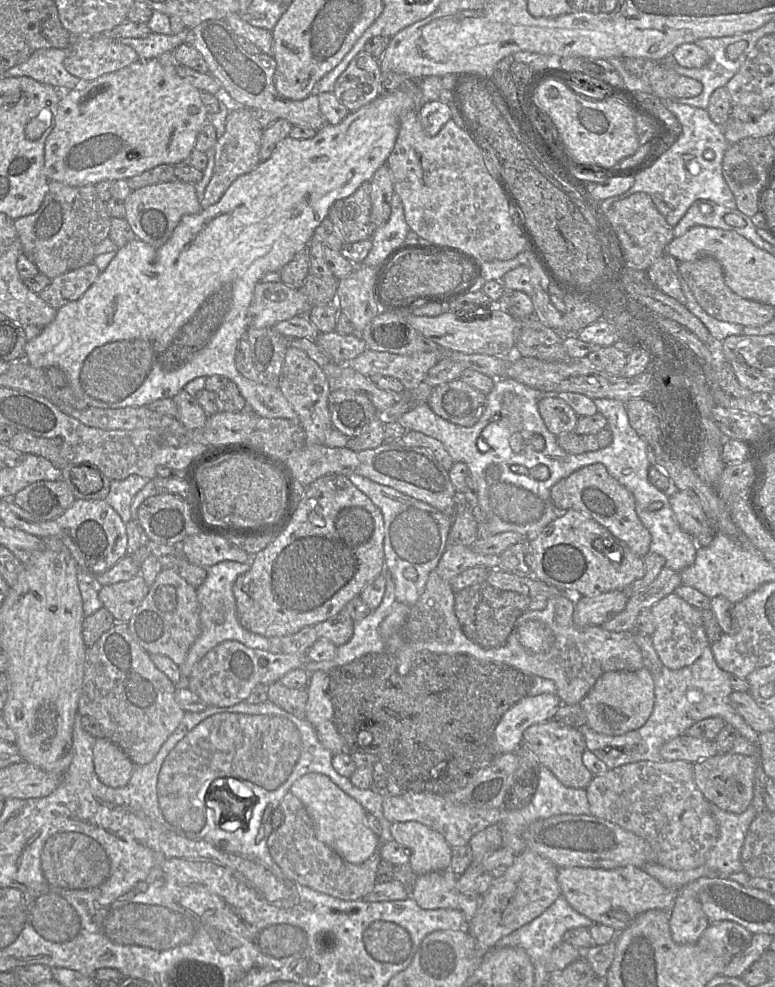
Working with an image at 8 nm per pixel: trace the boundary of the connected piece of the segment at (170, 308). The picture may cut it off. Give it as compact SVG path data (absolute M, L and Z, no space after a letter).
M414 82L411 89L400 89L394 93L383 94L371 103L360 109L350 112L344 120L337 125L327 124L320 128L317 134L308 139L297 139L291 136L280 141L271 156L259 163L251 172L239 176L226 190L221 199L214 205L202 209L197 214L184 215L172 236L166 244L160 247L135 238L125 246L119 248L109 265L102 271L94 283L77 300L57 309L55 319L42 328L42 331L34 339L26 342L24 359L34 367L46 369L51 366L60 368L73 390L76 397L83 400L88 406L98 408L124 408L147 405L155 400L173 398L185 385L197 377L210 375L222 375L233 381L239 388L241 395L247 402L248 410L267 418L287 418L299 422L299 417L291 404L277 386L268 386L256 383L241 375L235 365L235 354L238 342L246 336L249 328L249 307L253 298L256 284L262 277L272 271L280 271L294 256L309 246L315 229L327 217L331 205L340 199L352 195L365 181L370 181L376 170L384 165L395 145L400 120L410 111L419 110L424 104L423 96L418 82Z

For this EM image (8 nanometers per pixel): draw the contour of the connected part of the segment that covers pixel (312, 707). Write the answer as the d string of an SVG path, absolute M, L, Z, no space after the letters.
M322 670L309 675L306 720L314 727L322 722L332 720L333 717L332 703L327 694L328 683L328 675Z

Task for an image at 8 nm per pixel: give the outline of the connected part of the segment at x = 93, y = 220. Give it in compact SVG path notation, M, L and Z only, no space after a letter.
M49 180L48 192L37 212L13 221L24 253L51 280L92 263L95 248L109 236L112 217L95 185L70 186Z

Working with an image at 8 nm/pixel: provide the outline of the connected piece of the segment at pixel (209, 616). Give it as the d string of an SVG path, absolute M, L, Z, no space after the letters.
M249 555L249 560L245 563L221 561L207 569L205 581L197 588L197 598L200 603L201 632L190 647L184 663L179 665L181 677L180 681L175 684L178 689L188 686L189 677L196 663L208 651L224 641L235 640L249 648L268 651L269 638L252 633L240 624L233 593L233 585L236 579L250 569L253 564L253 557Z

